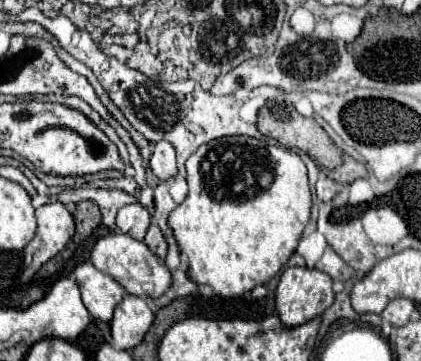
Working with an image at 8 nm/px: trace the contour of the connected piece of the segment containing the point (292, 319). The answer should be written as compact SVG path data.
M286 268L280 284L276 288L276 314L280 318L280 322L286 328L294 328L300 326L316 316L320 316L326 308L332 306L334 300L334 290L332 290L332 278L316 268Z

